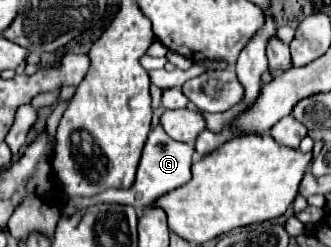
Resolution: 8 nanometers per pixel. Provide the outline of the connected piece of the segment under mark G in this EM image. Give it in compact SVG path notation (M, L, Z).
M156 127L148 135L148 141L144 145L142 159L140 159L132 187L128 187L128 189L106 189L94 197L71 197L64 208L64 215L67 217L80 209L86 209L92 205L92 202L93 205L96 203L122 203L122 205L132 205L136 209L142 209L142 207L150 205L154 199L158 199L160 195L164 195L164 193L190 181L192 155L194 155L192 145L178 143L178 141L170 139L166 133L162 133L162 127Z

